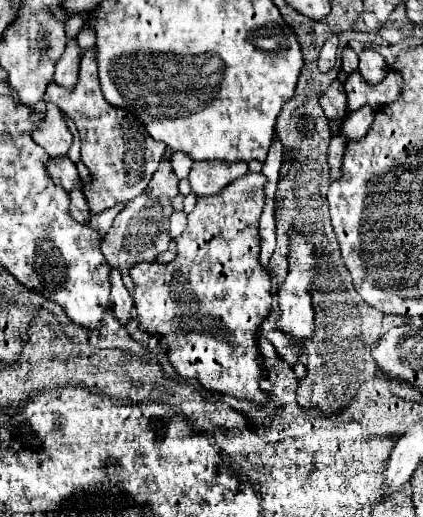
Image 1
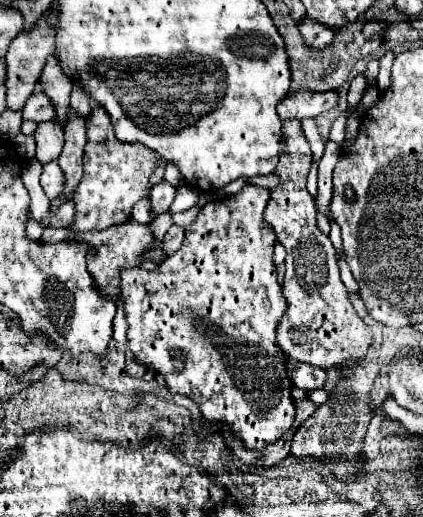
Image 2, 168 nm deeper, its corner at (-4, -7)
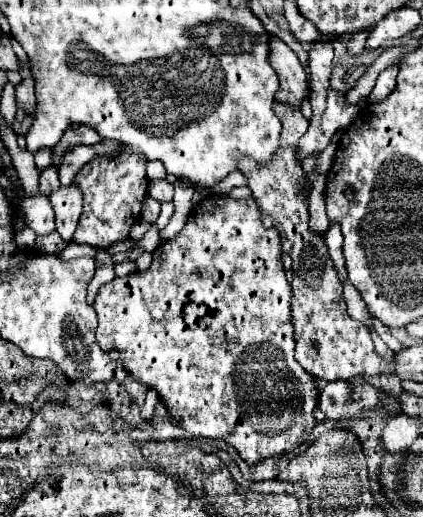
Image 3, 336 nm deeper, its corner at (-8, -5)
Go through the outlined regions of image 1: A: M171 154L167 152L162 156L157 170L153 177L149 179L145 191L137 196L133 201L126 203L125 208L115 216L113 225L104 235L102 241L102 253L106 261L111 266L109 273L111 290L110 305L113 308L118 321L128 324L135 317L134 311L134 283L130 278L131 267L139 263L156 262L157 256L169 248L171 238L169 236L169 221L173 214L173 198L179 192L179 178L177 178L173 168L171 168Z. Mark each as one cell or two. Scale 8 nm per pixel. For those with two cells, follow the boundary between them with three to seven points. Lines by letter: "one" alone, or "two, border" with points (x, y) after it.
A: two, border (111, 267), (114, 267), (120, 273), (126, 289), (132, 294)

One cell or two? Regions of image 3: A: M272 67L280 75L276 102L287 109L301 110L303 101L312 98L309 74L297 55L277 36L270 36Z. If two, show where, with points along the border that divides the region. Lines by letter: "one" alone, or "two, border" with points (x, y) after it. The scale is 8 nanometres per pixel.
A: one

